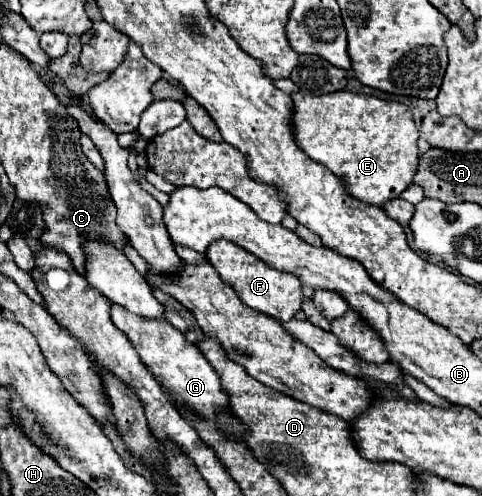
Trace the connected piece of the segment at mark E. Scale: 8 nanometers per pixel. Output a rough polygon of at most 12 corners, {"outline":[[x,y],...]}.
{"outline":[[292,93],[304,153],[384,205],[414,181],[408,105]]}

